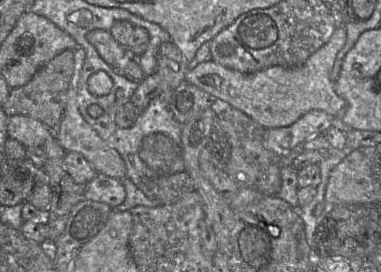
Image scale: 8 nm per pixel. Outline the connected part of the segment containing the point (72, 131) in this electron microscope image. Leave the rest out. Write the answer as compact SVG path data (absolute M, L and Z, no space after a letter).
M78 46L74 50L74 70L67 94L67 103L63 112L63 117L54 131L54 137L66 151L74 151L82 154L86 160L93 166L97 173L104 174L111 178L123 180L127 178L126 164L120 153L109 146L92 128L92 126L83 118L77 102L78 84L81 71L84 65L86 53L84 49Z

